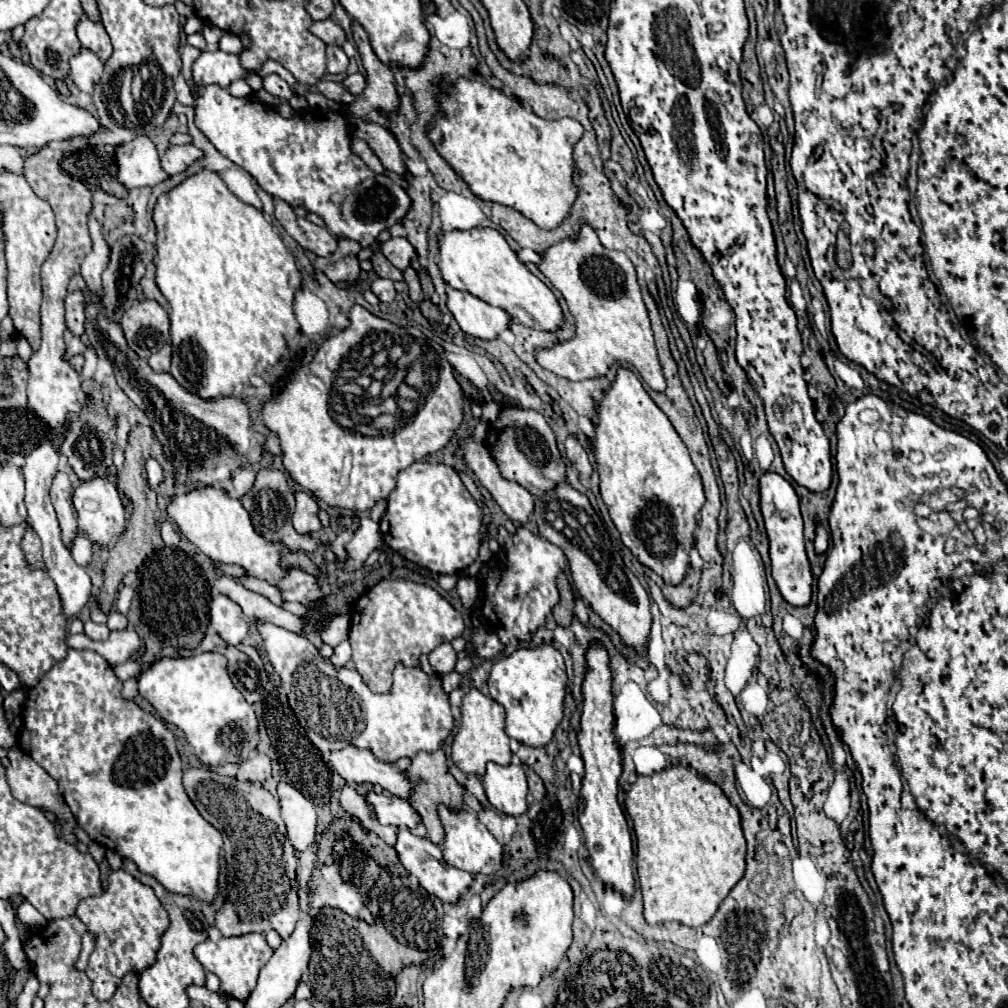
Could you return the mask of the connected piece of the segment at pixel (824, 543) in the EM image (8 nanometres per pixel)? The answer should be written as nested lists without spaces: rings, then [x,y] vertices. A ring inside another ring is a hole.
[[[816,522],[816,538],[814,538],[814,546],[816,546],[816,552],[818,552],[818,554],[826,552],[826,548],[828,548],[828,532],[826,532],[824,524],[820,524],[820,522]]]

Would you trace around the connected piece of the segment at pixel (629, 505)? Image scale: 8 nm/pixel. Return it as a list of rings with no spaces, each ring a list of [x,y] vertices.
[[[620,366],[614,382],[604,390],[604,396],[596,408],[596,420],[598,422],[594,424],[594,438],[590,440],[590,446],[600,472],[600,494],[614,526],[618,528],[624,546],[638,558],[640,564],[654,570],[664,578],[664,582],[678,584],[690,564],[688,554],[694,546],[692,532],[696,528],[696,514],[704,504],[700,474],[692,464],[680,436],[672,424],[668,424],[668,416],[664,416],[664,412],[654,404],[636,374],[628,368]]]

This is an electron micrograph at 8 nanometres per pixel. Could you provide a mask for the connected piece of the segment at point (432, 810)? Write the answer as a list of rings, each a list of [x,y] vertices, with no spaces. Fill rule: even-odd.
[[[440,746],[434,756],[420,752],[412,758],[412,764],[406,768],[406,778],[412,782],[412,790],[410,794],[404,798],[406,802],[412,804],[412,808],[422,816],[422,822],[428,830],[428,838],[434,844],[440,844],[442,836],[444,836],[444,828],[440,828],[440,818],[436,816],[436,804],[446,804],[446,806],[460,806],[462,804],[462,792],[464,788],[454,780],[454,776],[448,772],[448,764],[446,764],[446,754],[444,754],[444,746]]]

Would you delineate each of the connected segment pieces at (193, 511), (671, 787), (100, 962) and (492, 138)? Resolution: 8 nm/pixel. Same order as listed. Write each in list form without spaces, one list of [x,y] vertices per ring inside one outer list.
[[[204,486],[186,490],[184,494],[176,494],[168,500],[166,514],[170,522],[174,522],[180,528],[180,532],[210,560],[218,560],[224,564],[240,564],[246,568],[248,576],[262,578],[270,584],[276,584],[286,574],[286,570],[280,568],[282,546],[258,536],[242,502],[230,498],[222,488]]]
[[[670,764],[652,776],[638,776],[626,794],[624,806],[636,832],[636,870],[646,922],[662,924],[676,920],[686,926],[706,924],[730,890],[744,878],[746,840],[740,826],[740,812],[728,802],[720,786],[682,764]]]
[[[124,870],[110,872],[104,894],[82,900],[76,908],[76,916],[88,926],[88,932],[96,936],[96,948],[88,958],[86,976],[92,980],[92,990],[98,1000],[110,1000],[124,974],[140,974],[154,964],[160,938],[170,924],[154,890]]]
[[[460,76],[452,82],[448,94],[438,94],[438,112],[432,116],[426,134],[438,154],[468,184],[476,198],[510,206],[530,218],[538,228],[552,230],[568,216],[578,194],[572,184],[572,148],[582,132],[582,124],[572,118],[538,118],[534,112],[524,110],[518,100],[492,88],[486,80]]]

